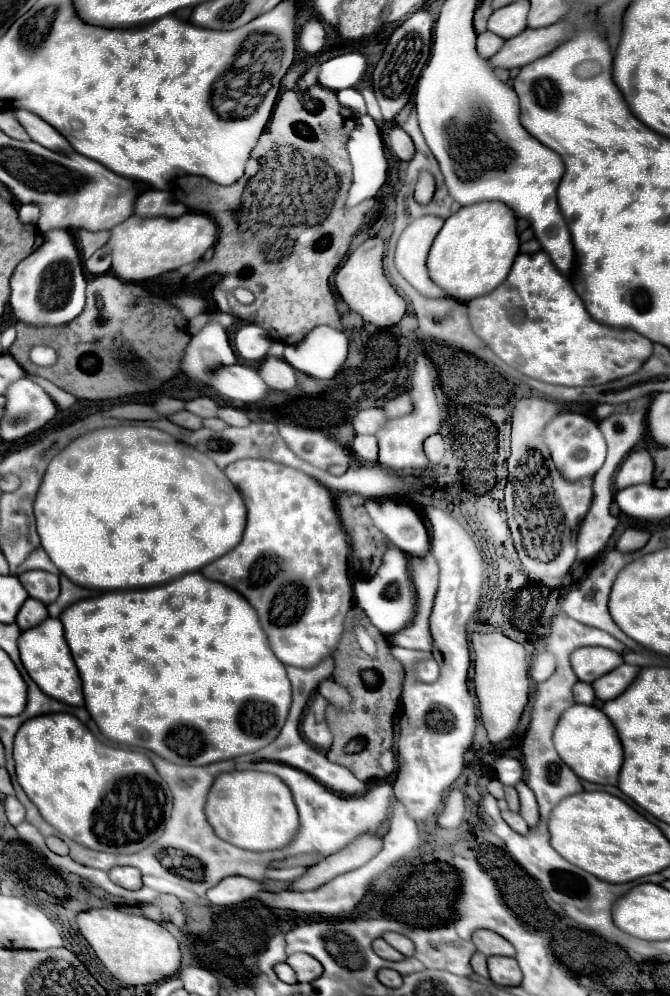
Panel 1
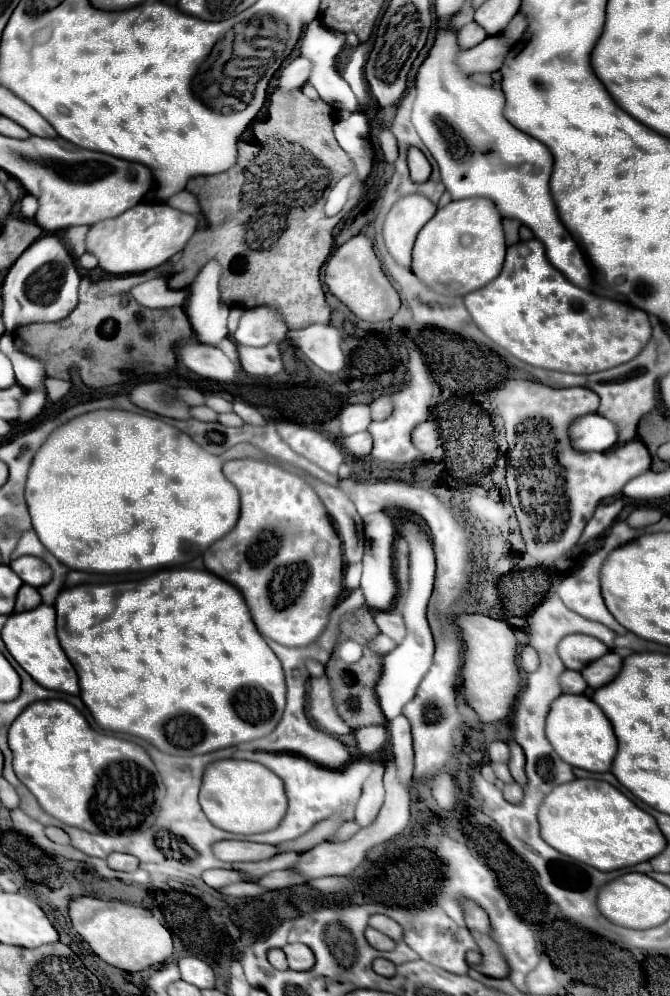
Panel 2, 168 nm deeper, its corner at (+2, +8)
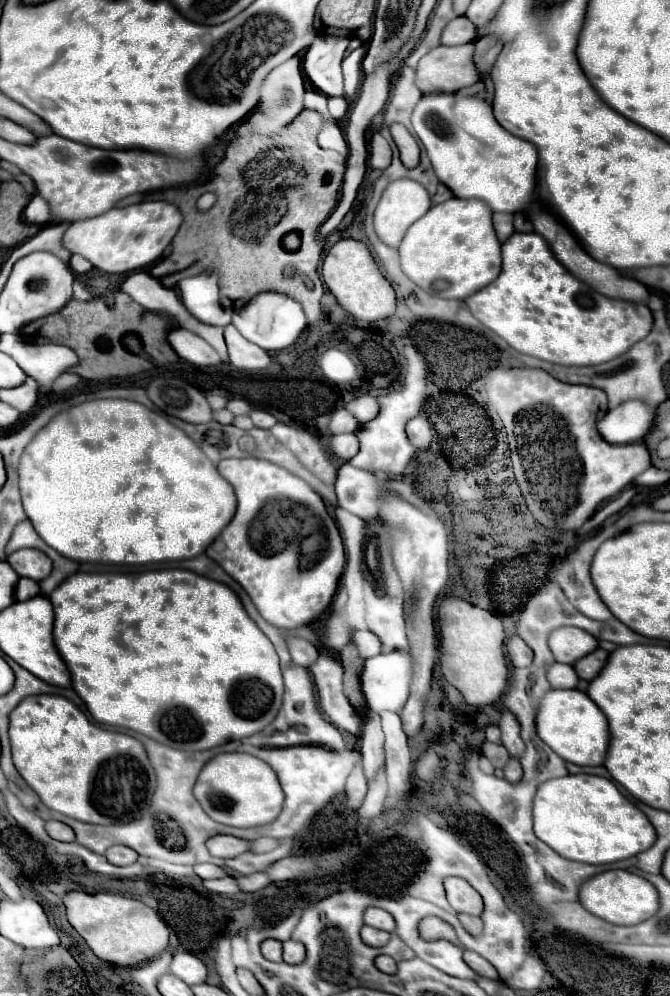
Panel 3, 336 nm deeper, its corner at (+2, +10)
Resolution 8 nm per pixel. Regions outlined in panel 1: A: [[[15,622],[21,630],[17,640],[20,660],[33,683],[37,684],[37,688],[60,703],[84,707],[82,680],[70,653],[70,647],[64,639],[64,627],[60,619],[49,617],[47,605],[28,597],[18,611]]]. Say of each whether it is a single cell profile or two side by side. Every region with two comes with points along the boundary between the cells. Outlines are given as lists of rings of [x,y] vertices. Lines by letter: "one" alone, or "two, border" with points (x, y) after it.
A: two, border (48, 617), (35, 626), (21, 631)

